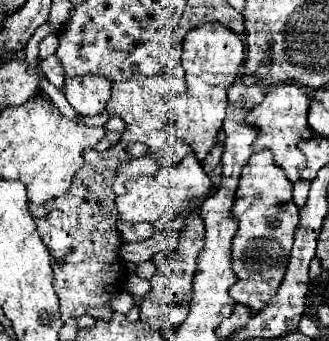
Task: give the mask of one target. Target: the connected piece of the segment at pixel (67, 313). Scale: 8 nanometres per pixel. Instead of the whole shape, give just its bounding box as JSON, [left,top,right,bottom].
[29,141,145,319]

